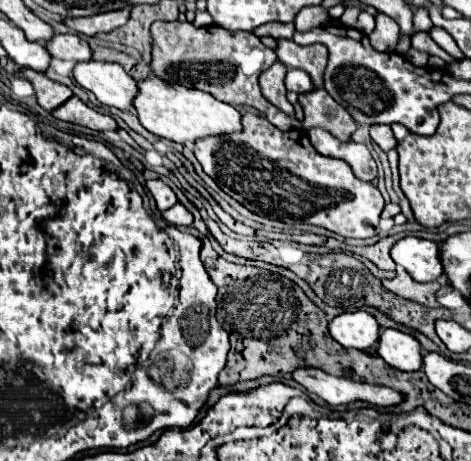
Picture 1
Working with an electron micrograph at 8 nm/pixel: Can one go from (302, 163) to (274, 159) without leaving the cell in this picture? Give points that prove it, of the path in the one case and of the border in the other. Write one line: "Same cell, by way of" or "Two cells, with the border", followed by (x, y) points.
Same cell, by way of (288, 163)

